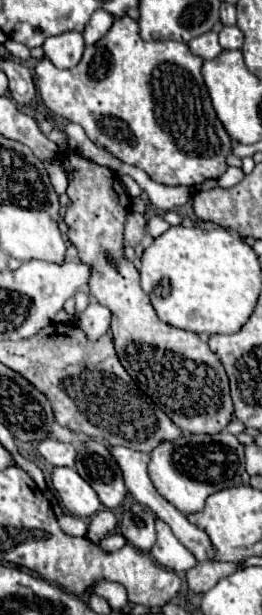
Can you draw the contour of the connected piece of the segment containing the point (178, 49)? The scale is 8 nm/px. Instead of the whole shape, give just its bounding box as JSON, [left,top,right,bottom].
[35,16,231,186]

